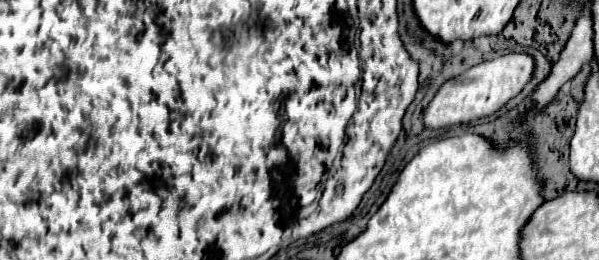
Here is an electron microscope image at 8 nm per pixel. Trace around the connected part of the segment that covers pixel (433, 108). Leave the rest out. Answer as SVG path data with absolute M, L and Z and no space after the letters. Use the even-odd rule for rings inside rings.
M509 53L497 59L479 63L467 69L465 73L445 81L437 89L435 97L429 101L429 105L423 111L423 125L425 129L439 129L439 127L461 125L481 117L489 117L497 109L501 109L513 95L517 95L523 89L523 85L531 79L531 75L533 75L533 59L525 53Z

